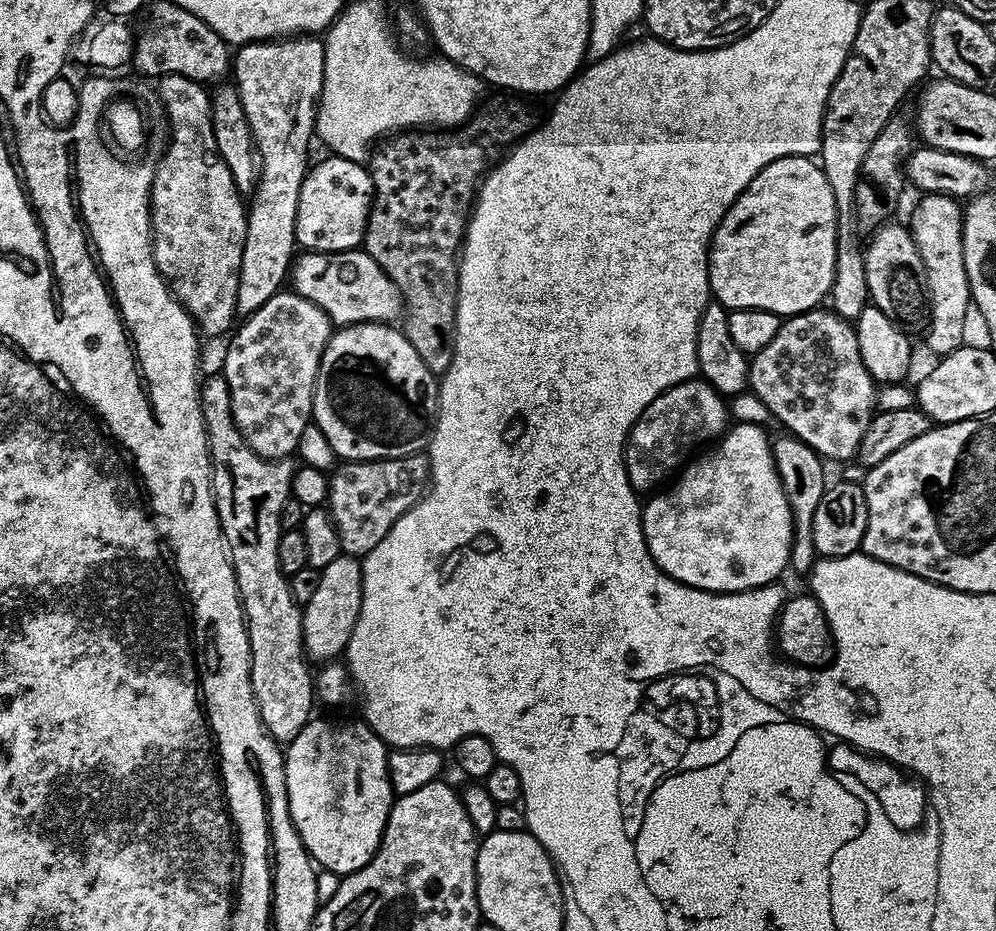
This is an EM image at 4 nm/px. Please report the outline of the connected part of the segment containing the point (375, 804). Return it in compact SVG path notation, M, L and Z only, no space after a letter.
M317 718L309 719L309 722L298 735L292 739L292 743L287 745L286 755L282 760L282 779L286 790L288 791L288 809L292 815L292 821L296 827L296 833L300 836L300 841L304 843L308 850L309 856L321 869L329 868L332 872L337 872L337 877L343 878L356 872L362 866L366 866L366 862L370 862L370 858L378 850L380 839L384 833L384 827L388 821L388 815L394 803L394 793L390 782L388 781L388 753L380 735L368 727L365 723L359 722L355 724L352 720L316 720Z

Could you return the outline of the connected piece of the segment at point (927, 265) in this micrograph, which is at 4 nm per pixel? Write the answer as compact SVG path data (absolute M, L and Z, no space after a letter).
M925 193L919 198L908 221L908 229L915 238L924 266L925 291L929 299L926 342L934 355L948 355L965 343L966 316L972 304L961 240L963 207L953 196Z

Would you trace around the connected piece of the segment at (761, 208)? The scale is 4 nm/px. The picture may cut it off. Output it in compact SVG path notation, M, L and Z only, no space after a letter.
M787 156L770 162L762 171L755 176L746 186L746 190L730 206L730 210L724 213L716 231L712 233L712 242L708 249L708 281L712 287L711 295L721 300L719 303L725 309L734 308L757 308L773 312L775 316L787 318L796 316L799 312L811 312L821 303L820 300L832 291L832 279L836 269L836 203L834 192L830 190L830 182L826 178L823 167L815 159L806 156Z

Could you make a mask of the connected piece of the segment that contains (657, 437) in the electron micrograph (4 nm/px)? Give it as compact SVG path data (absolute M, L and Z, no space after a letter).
M701 378L684 380L667 388L643 414L636 419L630 437L631 443L644 444L644 464L656 468L660 460L672 460L683 452L692 452L699 444L707 445L724 435L730 424L730 408L724 400Z

